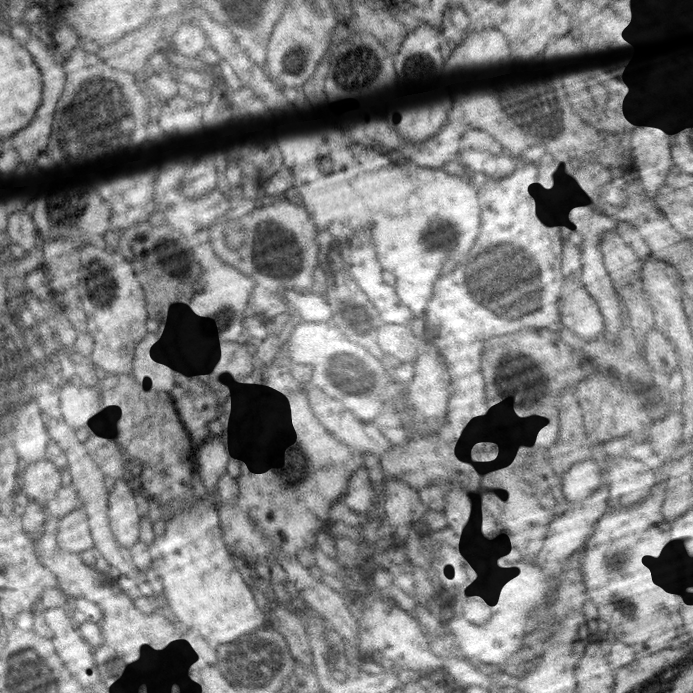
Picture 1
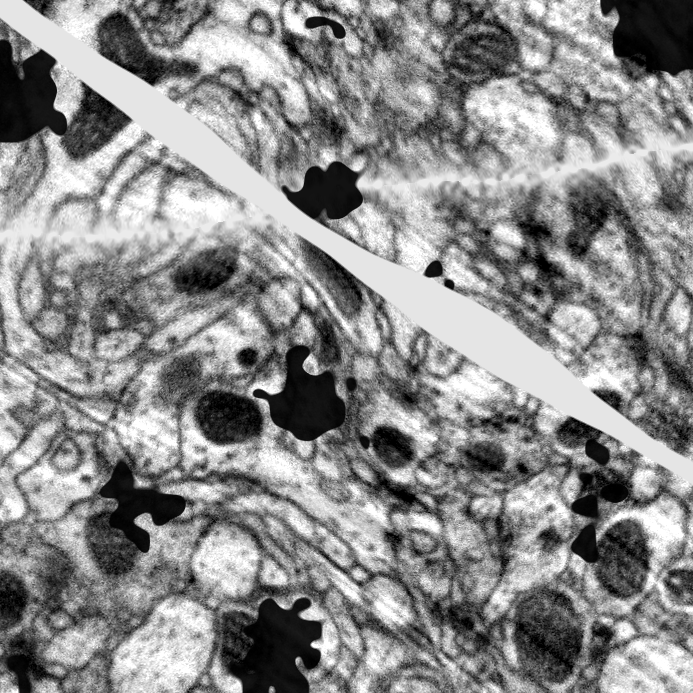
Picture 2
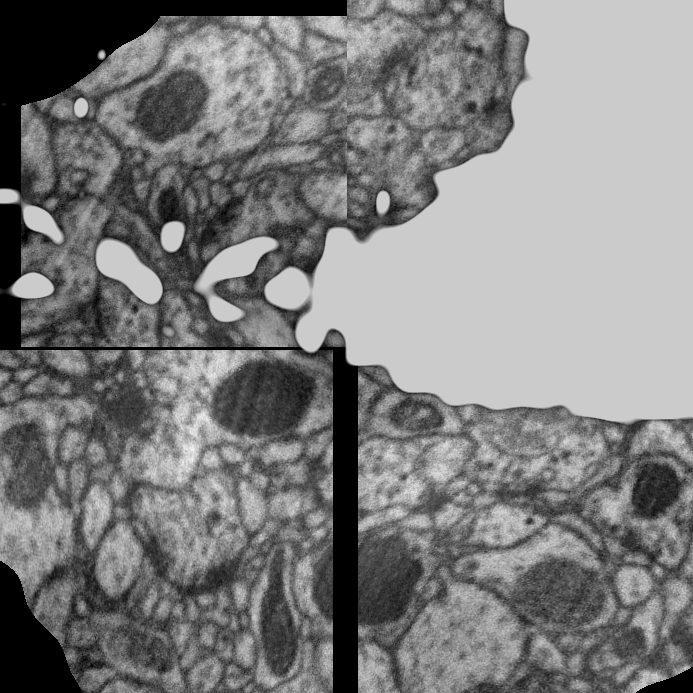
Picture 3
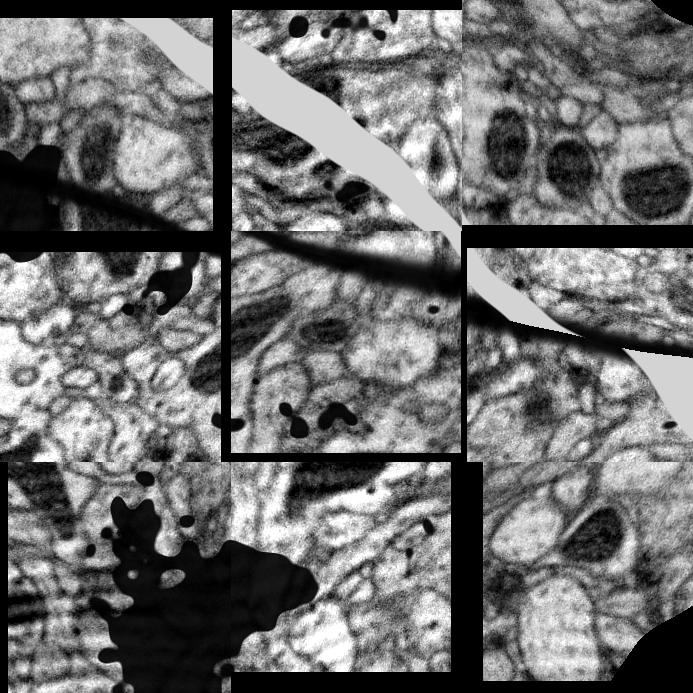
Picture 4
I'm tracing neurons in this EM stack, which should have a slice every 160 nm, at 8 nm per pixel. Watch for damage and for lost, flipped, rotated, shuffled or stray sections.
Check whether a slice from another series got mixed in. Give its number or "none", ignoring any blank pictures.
3

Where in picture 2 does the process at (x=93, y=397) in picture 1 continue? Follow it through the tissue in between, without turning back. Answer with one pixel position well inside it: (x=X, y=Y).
(x=679, y=313)

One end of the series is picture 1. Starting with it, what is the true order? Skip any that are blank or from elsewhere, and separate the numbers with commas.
1, 2, 4

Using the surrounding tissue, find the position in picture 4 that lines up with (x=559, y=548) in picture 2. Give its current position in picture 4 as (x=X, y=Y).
(x=616, y=262)

